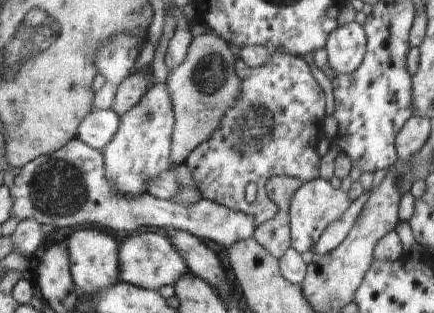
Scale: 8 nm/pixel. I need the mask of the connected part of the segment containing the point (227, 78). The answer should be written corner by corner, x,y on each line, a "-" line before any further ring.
213,32
196,35
190,43
185,61
173,71
165,84
174,113
171,163
184,165
191,152
212,138
224,115
240,94
242,80
234,71
236,60
229,44

